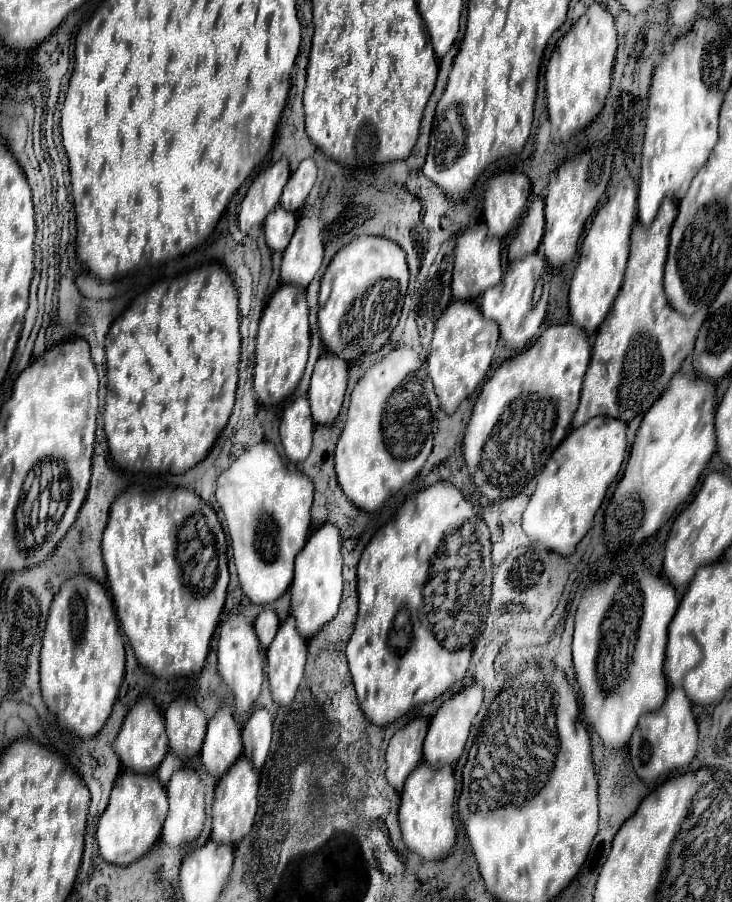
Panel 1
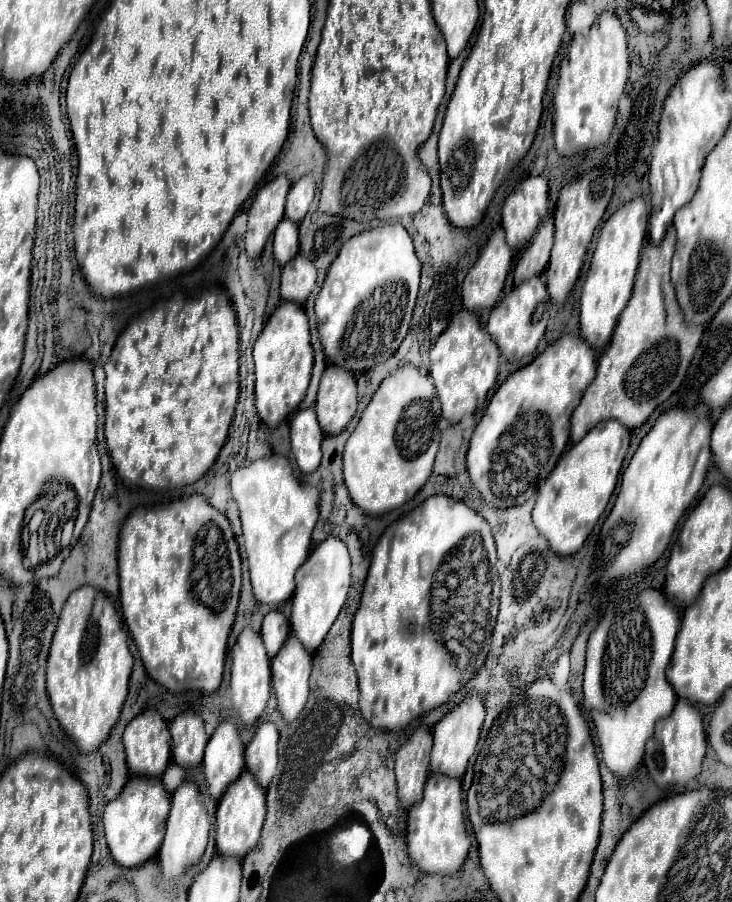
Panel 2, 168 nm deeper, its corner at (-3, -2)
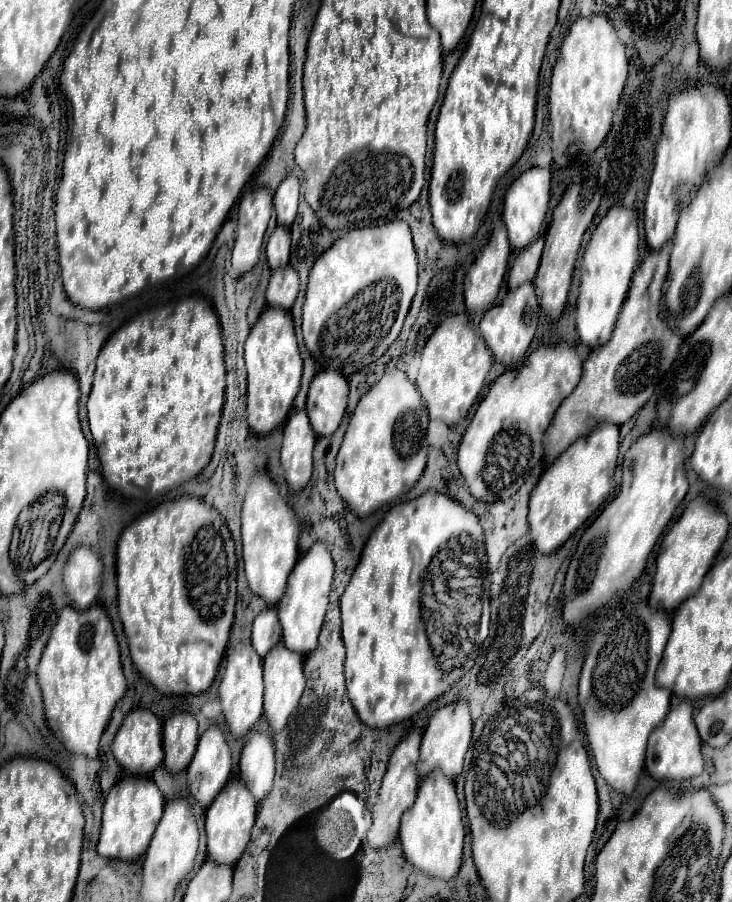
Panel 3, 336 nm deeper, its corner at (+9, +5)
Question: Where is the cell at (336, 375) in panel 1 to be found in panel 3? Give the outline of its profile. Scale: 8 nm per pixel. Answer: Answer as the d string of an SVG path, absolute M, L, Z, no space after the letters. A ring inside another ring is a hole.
M320 371L310 383L306 403L306 413L318 437L330 437L338 429L346 413L346 405L348 405L346 377L332 371Z

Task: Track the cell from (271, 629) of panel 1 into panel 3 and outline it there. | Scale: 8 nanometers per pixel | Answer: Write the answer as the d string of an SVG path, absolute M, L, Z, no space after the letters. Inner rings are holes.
M268 607L254 619L252 647L264 659L268 655L268 651L280 643L280 637L282 637L282 627L278 621L278 613L274 607Z

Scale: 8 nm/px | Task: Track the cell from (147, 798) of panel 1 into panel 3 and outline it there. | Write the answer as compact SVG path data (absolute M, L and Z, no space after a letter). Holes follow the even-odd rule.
M124 777L120 779L104 801L104 815L102 815L102 831L98 839L98 853L110 859L122 861L136 861L140 859L154 835L156 825L160 823L164 811L164 797L158 785L150 777Z

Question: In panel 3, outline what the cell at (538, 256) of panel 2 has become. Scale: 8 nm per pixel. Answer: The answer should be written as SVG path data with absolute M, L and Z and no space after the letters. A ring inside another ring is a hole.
M540 235L528 249L524 249L512 263L512 269L508 273L508 287L516 289L522 283L530 283L536 277L536 271L540 267L540 257L542 257L542 247L544 247L544 237Z

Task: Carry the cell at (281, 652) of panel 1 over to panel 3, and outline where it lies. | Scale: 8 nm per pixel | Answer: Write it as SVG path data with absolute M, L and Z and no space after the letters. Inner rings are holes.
M282 643L276 645L276 649L272 649L272 653L268 653L268 657L264 659L264 685L266 685L264 715L266 715L272 731L276 731L276 733L286 727L288 717L298 707L298 701L302 697L304 683L306 683L304 673L302 673L302 663L304 663L304 657L288 651Z

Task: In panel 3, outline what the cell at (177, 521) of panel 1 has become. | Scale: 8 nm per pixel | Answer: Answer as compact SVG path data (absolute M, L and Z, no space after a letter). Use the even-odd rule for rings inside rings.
M184 495L141 514L118 541L118 613L130 647L130 657L146 681L166 695L206 691L224 657L236 603L236 553L222 515L202 499Z

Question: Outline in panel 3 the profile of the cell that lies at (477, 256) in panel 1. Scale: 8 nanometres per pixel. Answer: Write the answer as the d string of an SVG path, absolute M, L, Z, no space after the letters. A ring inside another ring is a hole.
M494 229L488 245L478 255L464 279L464 297L468 311L490 309L504 281L510 253L512 249L506 237L506 229Z

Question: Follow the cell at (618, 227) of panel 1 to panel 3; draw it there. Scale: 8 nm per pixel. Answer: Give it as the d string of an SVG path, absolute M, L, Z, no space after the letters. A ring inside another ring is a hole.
M612 207L606 217L600 221L600 225L594 229L592 239L584 251L584 267L586 271L582 273L582 281L580 281L580 295L578 295L578 307L576 307L576 329L580 335L580 341L588 347L596 347L596 345L604 345L616 325L620 307L626 299L634 269L638 265L638 219L636 213L632 209L624 209L624 207Z

